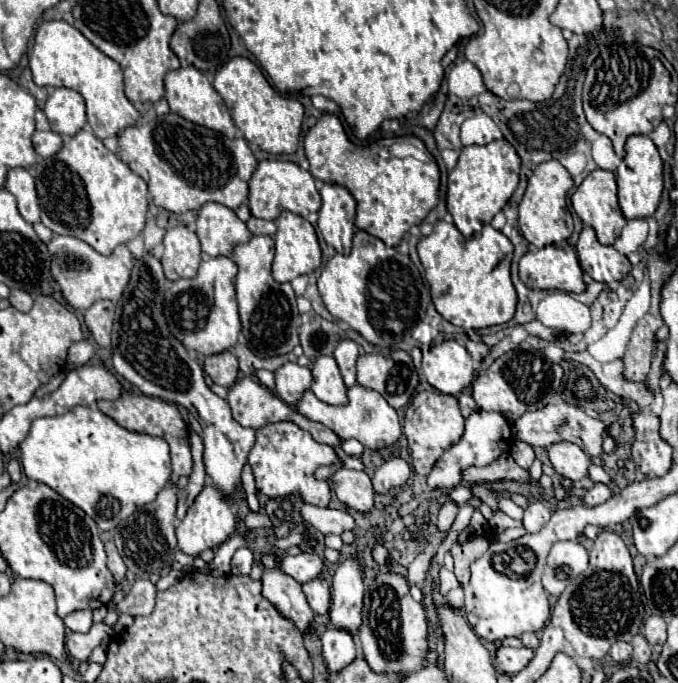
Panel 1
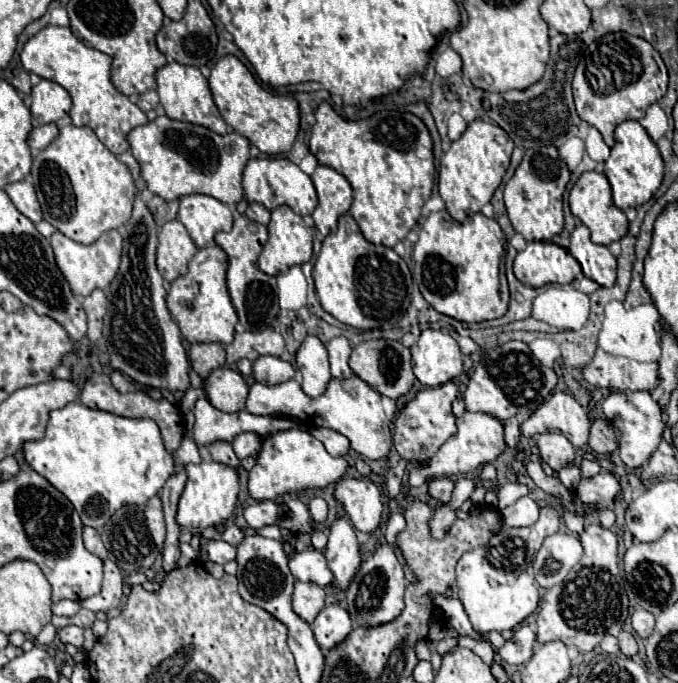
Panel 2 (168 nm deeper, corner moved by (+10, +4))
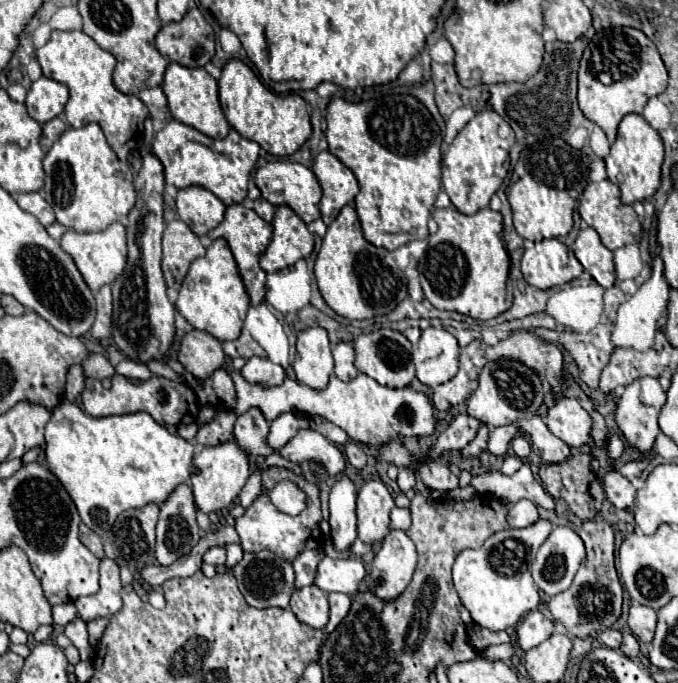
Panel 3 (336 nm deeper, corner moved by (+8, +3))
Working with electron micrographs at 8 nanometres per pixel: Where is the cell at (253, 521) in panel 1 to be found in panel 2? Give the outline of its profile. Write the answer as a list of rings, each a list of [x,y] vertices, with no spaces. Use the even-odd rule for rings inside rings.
[[[215,442],[215,444],[209,446],[209,452],[211,452],[213,460],[217,460],[219,464],[229,464],[229,468],[237,468],[237,470],[241,468],[241,462],[235,456],[229,442]]]

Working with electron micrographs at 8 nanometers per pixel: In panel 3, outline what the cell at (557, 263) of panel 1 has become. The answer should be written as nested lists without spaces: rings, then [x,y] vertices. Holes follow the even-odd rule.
[[[543,239],[525,251],[521,259],[521,273],[529,285],[545,291],[579,277],[583,267],[565,243],[557,239]]]

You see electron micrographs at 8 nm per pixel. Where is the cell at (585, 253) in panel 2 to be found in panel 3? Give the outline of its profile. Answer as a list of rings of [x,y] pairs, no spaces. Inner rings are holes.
[[[591,227],[583,229],[573,245],[573,251],[583,269],[589,271],[599,285],[603,285],[605,289],[613,287],[615,283],[613,253],[601,243],[601,237],[597,235],[595,229]]]

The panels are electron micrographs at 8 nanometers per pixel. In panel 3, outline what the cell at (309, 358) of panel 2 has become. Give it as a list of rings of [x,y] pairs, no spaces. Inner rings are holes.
[[[307,327],[307,329],[297,333],[297,345],[295,347],[297,347],[297,353],[295,353],[293,369],[297,365],[297,381],[305,383],[313,389],[325,389],[327,381],[333,373],[333,357],[331,357],[331,345],[329,345],[327,331],[323,327]]]

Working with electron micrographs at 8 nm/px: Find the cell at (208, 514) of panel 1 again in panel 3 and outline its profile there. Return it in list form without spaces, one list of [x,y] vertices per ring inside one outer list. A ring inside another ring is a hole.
[[[229,439],[221,445],[208,447],[199,443],[195,444],[193,464],[199,473],[193,475],[191,487],[195,493],[195,503],[201,511],[205,513],[217,513],[225,507],[231,507],[231,503],[237,499],[239,491],[243,489],[245,481],[249,479],[249,457],[247,453],[239,447],[235,439]]]

